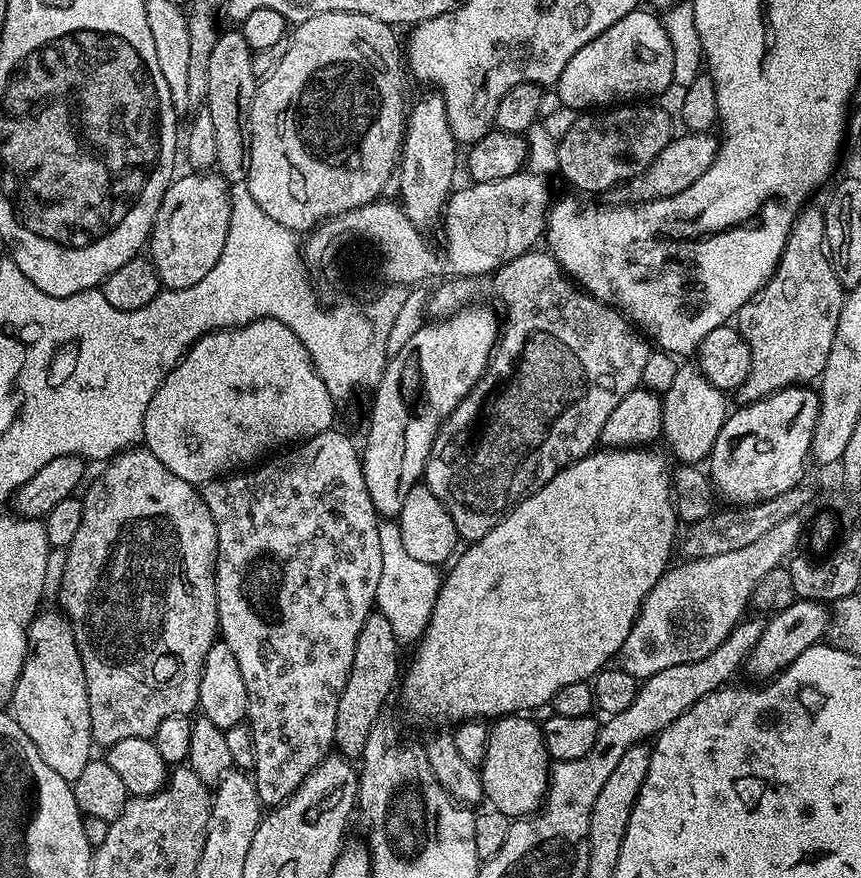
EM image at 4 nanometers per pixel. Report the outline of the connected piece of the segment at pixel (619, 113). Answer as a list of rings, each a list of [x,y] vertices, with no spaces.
[[[629,102],[623,106],[612,106],[607,110],[592,110],[577,115],[569,132],[558,140],[556,164],[560,172],[580,192],[608,192],[611,188],[627,185],[628,181],[640,176],[648,169],[650,162],[662,154],[662,150],[672,141],[674,129],[672,120],[664,108],[655,108],[652,102]]]

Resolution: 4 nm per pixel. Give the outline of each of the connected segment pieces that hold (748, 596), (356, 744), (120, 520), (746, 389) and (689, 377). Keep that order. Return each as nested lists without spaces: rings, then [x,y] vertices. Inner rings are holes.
[[[791,516],[782,522],[782,526],[774,526],[770,534],[762,534],[762,538],[754,541],[754,546],[742,546],[742,550],[730,550],[701,560],[688,560],[677,568],[676,565],[669,567],[640,607],[634,626],[620,648],[619,667],[643,682],[658,674],[658,670],[698,662],[698,658],[706,658],[710,650],[722,646],[730,630],[745,619],[747,612],[744,611],[749,611],[758,582],[797,551],[796,543],[802,540],[800,522],[800,516]]]
[[[374,610],[362,622],[362,630],[358,630],[358,642],[354,642],[354,662],[350,662],[350,674],[346,678],[346,686],[342,686],[342,694],[338,698],[338,718],[334,722],[335,751],[345,760],[359,761],[366,750],[366,738],[370,738],[370,730],[382,718],[380,712],[392,687],[397,687],[402,676],[402,645],[394,638],[394,630],[390,621],[378,610]]]
[[[133,446],[124,449],[119,455],[112,457],[103,465],[104,473],[87,485],[88,493],[83,493],[82,523],[78,526],[78,534],[74,534],[74,542],[67,547],[66,566],[62,573],[61,588],[58,597],[59,607],[74,630],[74,642],[78,646],[78,654],[82,658],[82,670],[86,674],[86,694],[90,698],[90,726],[92,738],[97,745],[107,746],[114,742],[122,742],[122,738],[155,737],[158,726],[166,718],[174,718],[174,714],[192,716],[197,711],[200,699],[198,686],[202,682],[202,666],[206,662],[206,654],[210,646],[217,643],[220,631],[218,618],[218,602],[216,601],[216,527],[214,518],[210,518],[210,510],[206,506],[203,495],[197,485],[178,478],[170,470],[154,458],[154,454],[146,446]]]
[[[817,206],[801,208],[786,238],[786,246],[774,274],[764,287],[737,310],[734,317],[742,338],[750,346],[750,374],[738,390],[741,401],[761,400],[783,388],[815,381],[830,354],[830,342],[834,342],[834,330],[838,326],[838,314],[842,314],[845,287],[836,277],[824,242],[824,209]]]
[[[695,363],[680,364],[678,374],[674,374],[674,382],[670,390],[662,393],[664,405],[662,406],[662,433],[663,443],[672,447],[671,455],[680,459],[681,465],[695,464],[707,461],[712,453],[714,442],[718,442],[718,430],[730,415],[728,408],[729,397],[716,388],[700,372]]]

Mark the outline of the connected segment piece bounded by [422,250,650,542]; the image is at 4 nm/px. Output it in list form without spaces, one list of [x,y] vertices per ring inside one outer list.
[[[533,250],[514,258],[510,263],[496,269],[491,280],[493,290],[500,295],[500,300],[504,303],[502,327],[496,341],[496,349],[492,351],[492,357],[488,360],[480,381],[437,430],[430,454],[422,464],[423,483],[449,512],[459,535],[468,542],[481,540],[486,534],[490,534],[490,530],[494,530],[494,526],[504,517],[505,512],[512,511],[520,501],[537,492],[542,486],[546,486],[550,478],[554,478],[554,474],[558,474],[575,460],[581,460],[600,444],[602,426],[606,426],[606,418],[610,418],[611,412],[618,407],[618,402],[622,402],[622,398],[626,398],[626,394],[641,387],[642,369],[646,367],[646,358],[650,351],[649,341],[637,331],[628,317],[623,316],[609,304],[596,300],[590,293],[573,283],[547,251]]]

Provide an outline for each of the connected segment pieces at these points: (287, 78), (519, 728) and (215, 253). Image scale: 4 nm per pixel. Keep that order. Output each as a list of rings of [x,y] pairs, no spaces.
[[[335,12],[334,14],[318,14],[318,18],[306,18],[306,22],[295,25],[287,37],[288,49],[282,62],[270,78],[259,81],[256,85],[254,102],[248,111],[248,137],[250,138],[250,174],[246,181],[250,194],[254,194],[254,202],[266,210],[274,222],[286,226],[291,232],[308,234],[332,216],[342,215],[355,208],[373,203],[382,193],[387,179],[397,171],[400,149],[404,147],[404,129],[406,127],[406,104],[404,108],[404,76],[406,64],[402,59],[402,44],[396,41],[397,29],[386,22],[378,22],[378,18],[370,18],[370,14],[350,14]]]
[[[528,714],[499,717],[489,727],[486,758],[479,765],[484,800],[510,818],[532,815],[548,795],[550,757],[544,741],[544,729],[530,717]]]
[[[188,174],[192,176],[177,175],[172,184],[166,190],[166,194],[160,203],[160,209],[156,215],[156,221],[152,223],[152,234],[148,237],[146,245],[147,255],[150,257],[152,264],[156,267],[156,273],[160,279],[161,285],[165,289],[175,290],[177,288],[189,288],[194,286],[194,282],[202,282],[210,270],[214,270],[214,262],[218,262],[219,256],[222,255],[222,246],[226,246],[226,234],[230,230],[230,185],[223,176],[219,174]]]

